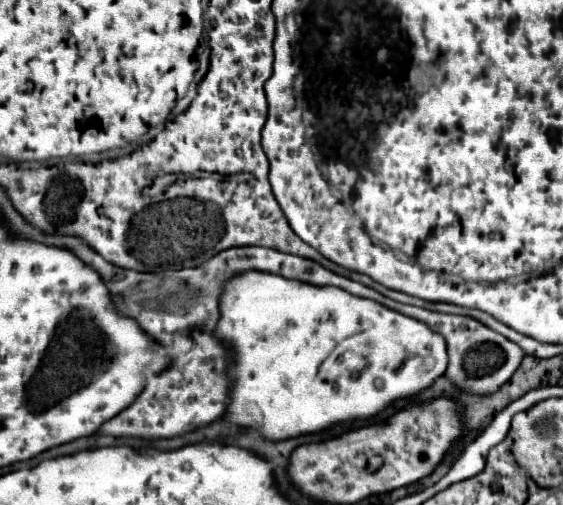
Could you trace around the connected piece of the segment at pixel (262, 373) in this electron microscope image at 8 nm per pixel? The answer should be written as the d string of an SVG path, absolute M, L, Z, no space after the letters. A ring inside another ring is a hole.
M244 272L244 274L238 274L236 278L232 278L232 282L226 284L226 288L222 292L222 298L220 298L220 322L216 326L216 336L220 340L224 340L230 346L230 350L234 352L234 362L230 364L230 370L228 370L230 378L232 378L232 386L230 386L230 398L232 398L232 402L230 402L228 412L226 412L224 418L228 422L232 422L232 424L254 428L254 430L258 430L268 440L286 440L286 438L294 438L294 436L300 436L300 434L310 434L310 432L326 430L328 426L332 426L336 422L348 422L348 420L356 420L356 418L370 418L370 416L382 412L390 402L394 402L398 398L414 396L420 390L428 388L448 368L446 340L444 340L442 334L430 330L428 324L424 324L420 320L414 320L410 316L404 316L404 314L400 314L396 310L390 310L390 308L386 308L386 306L382 306L378 302L366 300L366 298L356 298L356 296L352 296L346 290L340 290L336 286L328 286L328 288L308 286L308 284L292 282L292 280L274 276L274 274ZM368 354L370 354L368 366L364 366L364 368L352 366L352 364L356 364L356 360L360 360L358 356L368 356ZM346 370L356 370L356 384L358 384L358 380L364 380L364 386L362 388L360 386L352 386L352 390L348 390L348 386L344 386L344 378L350 376L350 374L346 374Z

